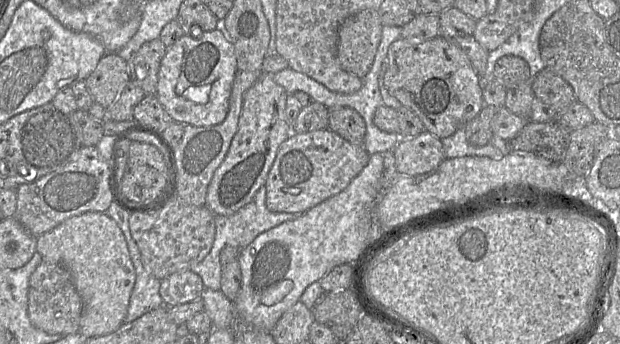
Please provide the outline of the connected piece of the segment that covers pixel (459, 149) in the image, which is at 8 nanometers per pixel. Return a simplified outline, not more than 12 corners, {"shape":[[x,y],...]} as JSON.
{"shape":[[464,126],[441,139],[445,158],[504,154],[492,143],[474,146]]}

